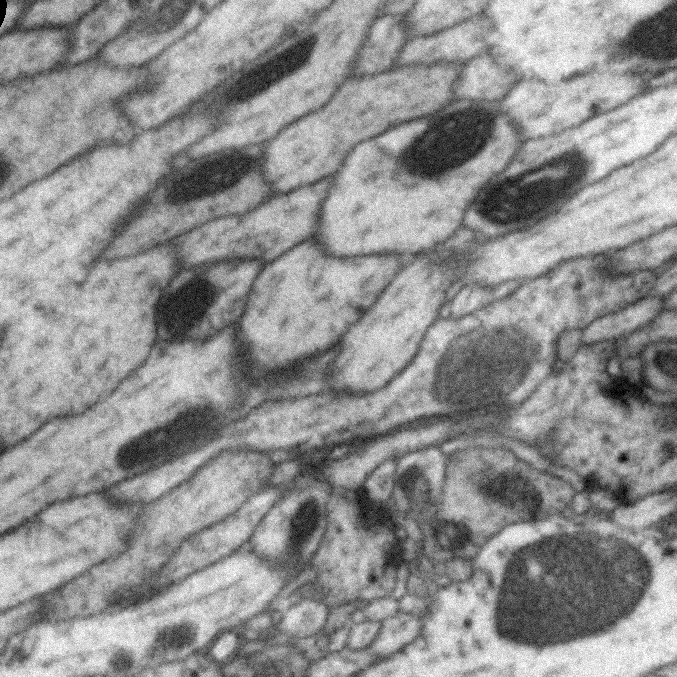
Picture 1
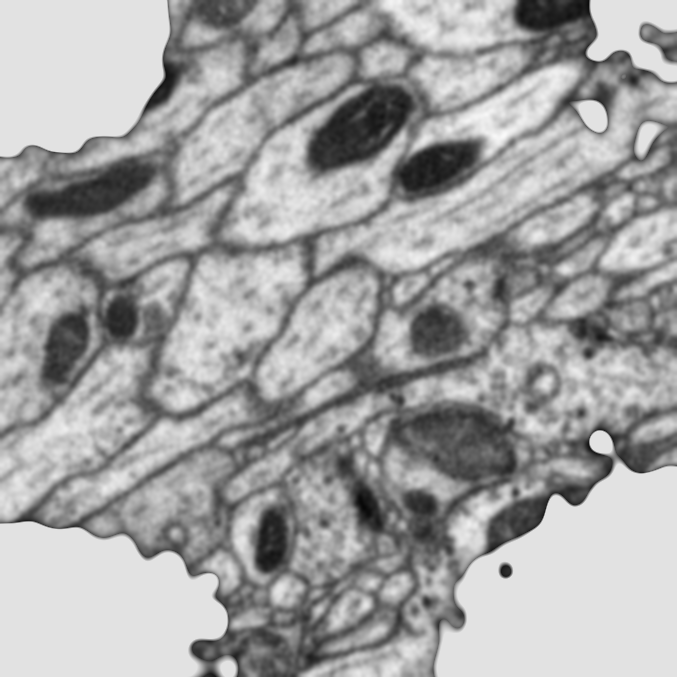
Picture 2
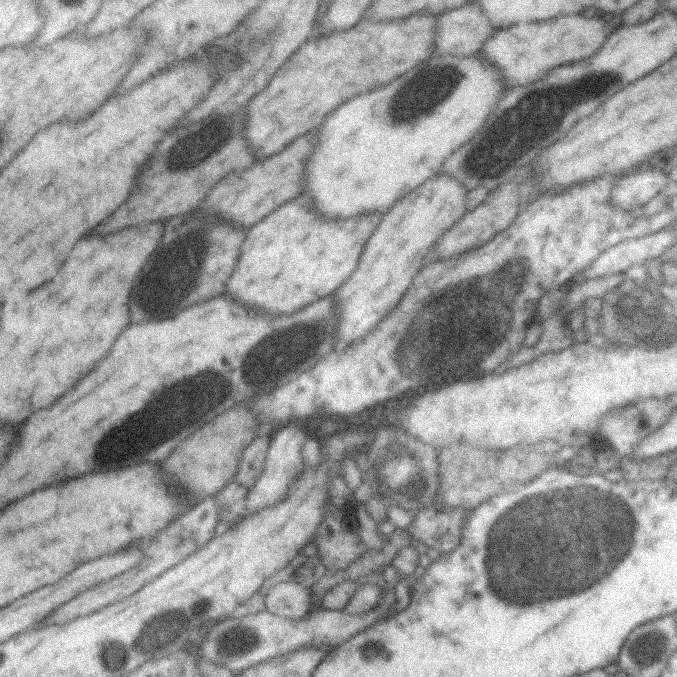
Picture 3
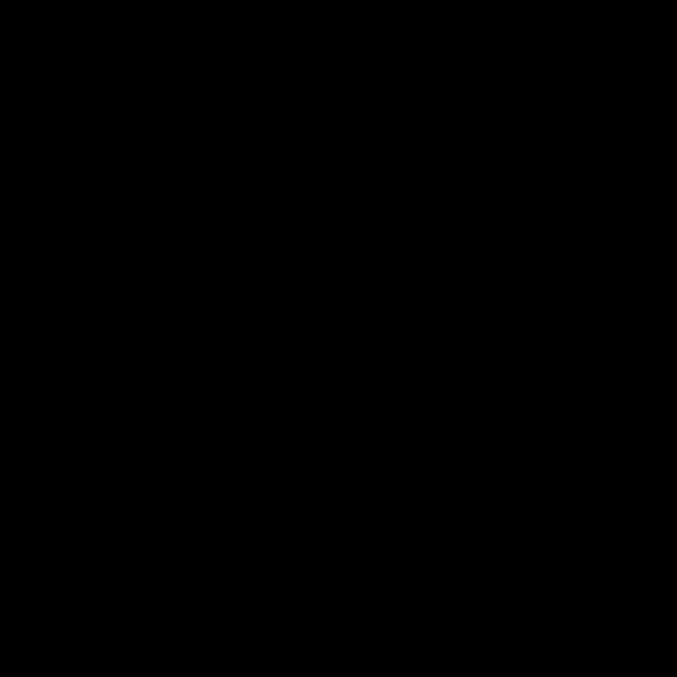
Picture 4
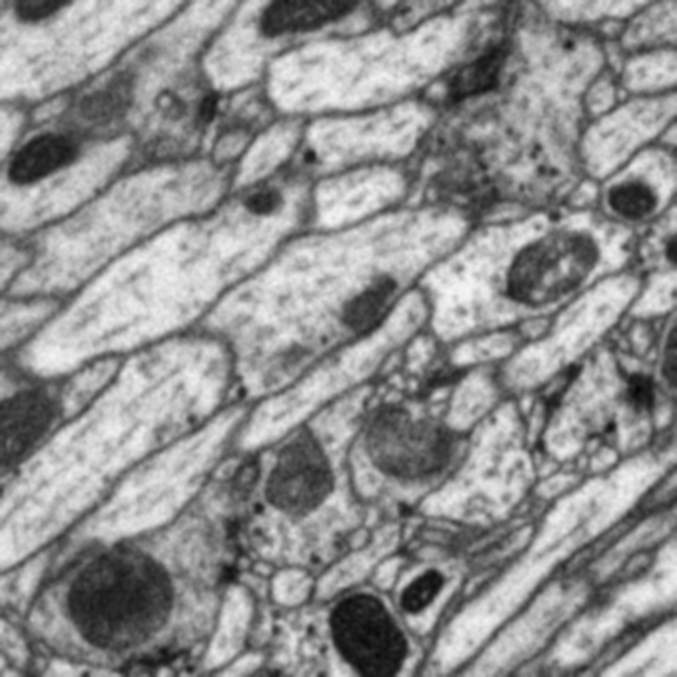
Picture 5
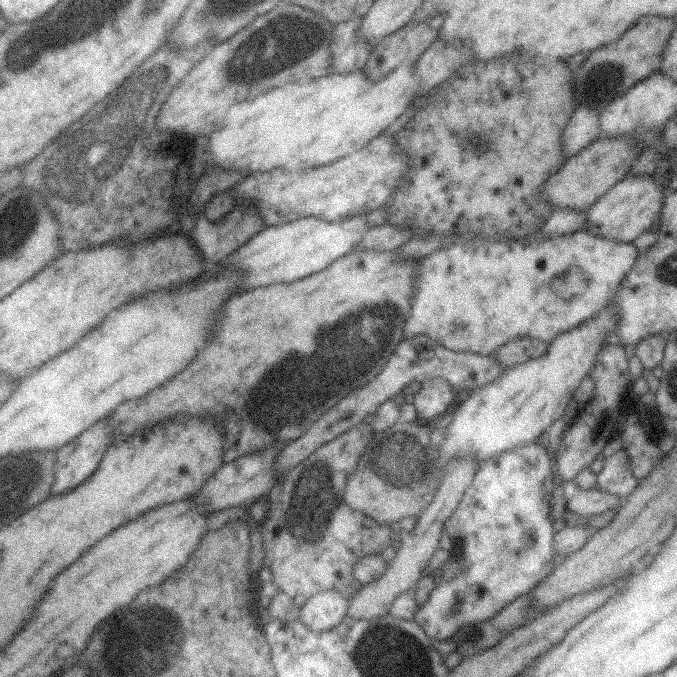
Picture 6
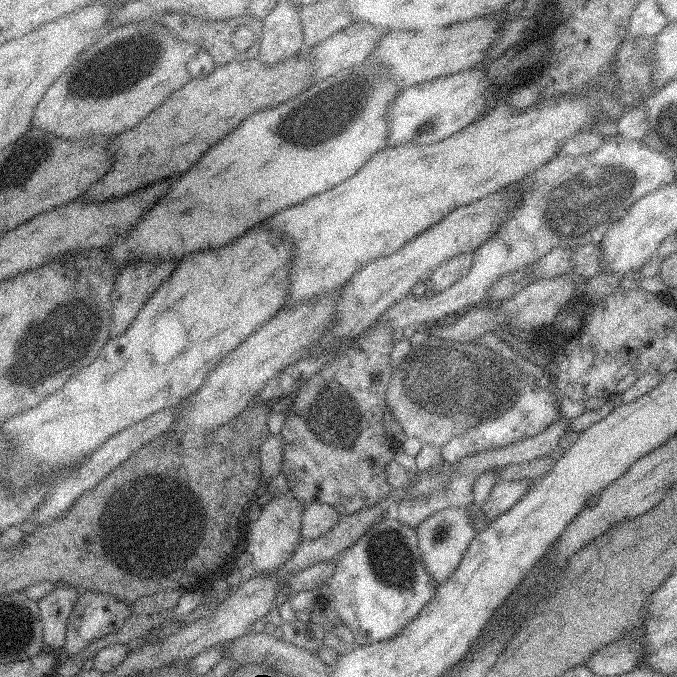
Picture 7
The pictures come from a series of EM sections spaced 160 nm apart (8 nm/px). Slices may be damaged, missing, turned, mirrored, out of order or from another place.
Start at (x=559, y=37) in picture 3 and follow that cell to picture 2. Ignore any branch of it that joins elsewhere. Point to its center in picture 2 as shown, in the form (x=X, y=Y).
(x=448, y=83)

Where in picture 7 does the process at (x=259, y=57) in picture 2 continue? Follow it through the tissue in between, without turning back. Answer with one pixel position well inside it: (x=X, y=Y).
(x=281, y=35)

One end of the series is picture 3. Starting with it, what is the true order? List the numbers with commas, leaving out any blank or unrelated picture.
3, 1, 2, 7, 5, 6

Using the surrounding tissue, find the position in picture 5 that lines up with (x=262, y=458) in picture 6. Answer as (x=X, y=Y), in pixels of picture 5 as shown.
(x=246, y=421)

